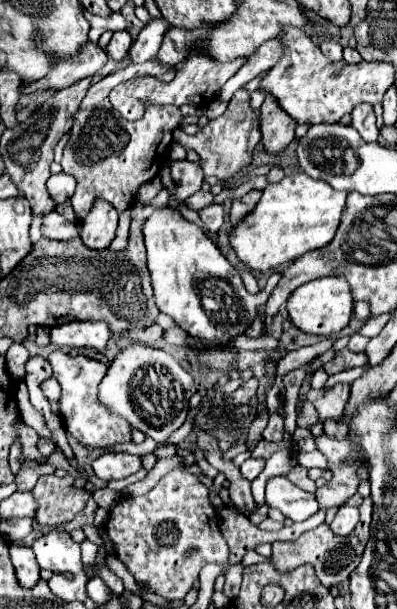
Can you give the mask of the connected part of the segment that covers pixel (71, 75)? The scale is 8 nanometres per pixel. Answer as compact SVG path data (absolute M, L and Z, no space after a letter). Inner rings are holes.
M88 43L84 45L84 49L80 49L80 53L76 53L76 57L70 57L68 61L60 61L60 65L56 65L56 69L52 69L52 73L48 73L44 81L36 81L36 85L28 85L24 93L32 93L36 89L56 89L56 91L66 89L68 85L74 85L80 79L92 77L106 63L108 63L108 55L96 43Z

